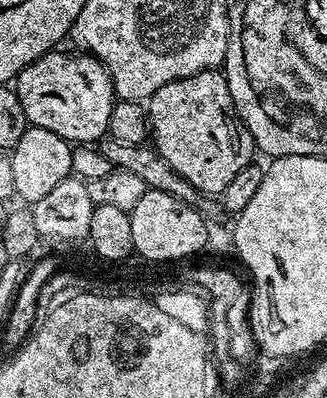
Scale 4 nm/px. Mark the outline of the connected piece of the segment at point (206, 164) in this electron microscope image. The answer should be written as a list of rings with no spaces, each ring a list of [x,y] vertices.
[[[218,69],[198,71],[195,75],[177,79],[156,89],[156,93],[148,100],[148,127],[152,132],[154,150],[175,173],[190,182],[203,196],[221,196],[228,181],[232,181],[232,177],[236,177],[240,169],[247,167],[256,155],[254,138],[243,125],[242,118],[238,116],[238,111],[234,108],[232,101],[232,93],[228,89],[226,76]]]

